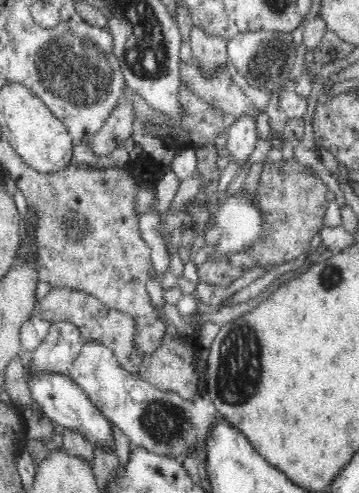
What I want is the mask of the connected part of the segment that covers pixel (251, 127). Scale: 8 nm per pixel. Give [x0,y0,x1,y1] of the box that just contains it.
[225,113,257,167]

